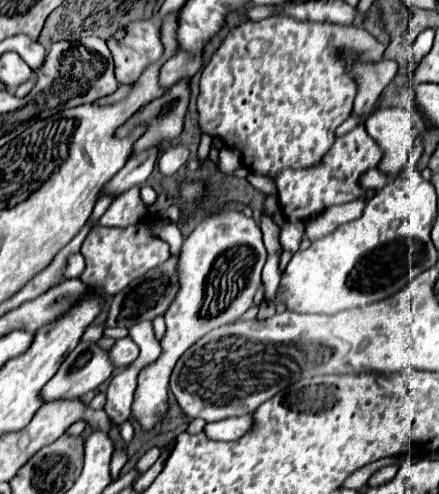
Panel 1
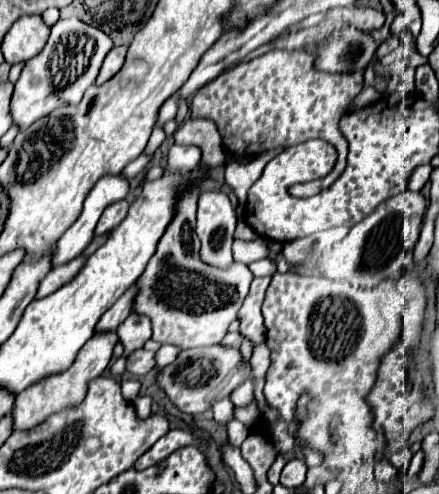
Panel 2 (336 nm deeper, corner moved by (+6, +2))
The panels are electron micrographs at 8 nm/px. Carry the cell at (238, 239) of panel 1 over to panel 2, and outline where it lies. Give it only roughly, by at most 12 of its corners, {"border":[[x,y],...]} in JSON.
{"border":[[202,192],[196,234],[202,262],[234,262],[236,210],[224,192]]}

